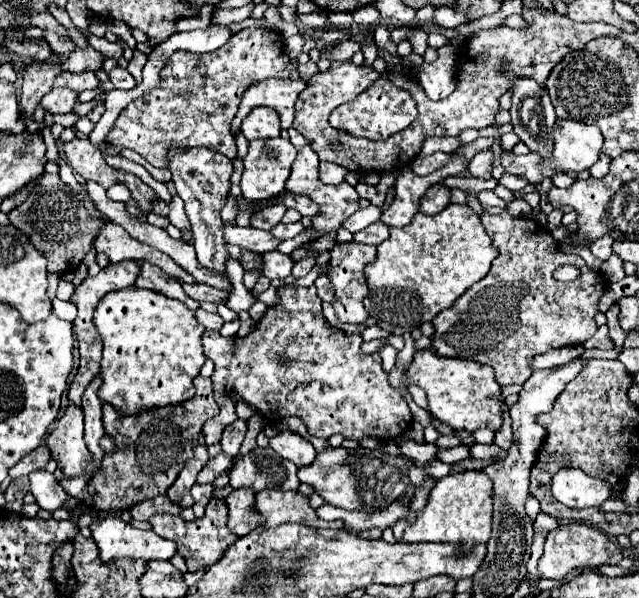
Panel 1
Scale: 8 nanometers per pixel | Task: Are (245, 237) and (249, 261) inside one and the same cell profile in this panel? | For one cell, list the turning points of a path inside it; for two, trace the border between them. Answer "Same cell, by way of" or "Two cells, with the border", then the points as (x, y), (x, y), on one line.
Two cells, with the border (242, 249), (247, 249), (248, 251), (262, 255)

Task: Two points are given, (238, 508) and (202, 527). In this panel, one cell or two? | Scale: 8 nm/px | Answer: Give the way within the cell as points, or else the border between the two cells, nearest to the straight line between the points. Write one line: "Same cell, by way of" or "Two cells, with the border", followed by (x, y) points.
Two cells, with the border (224, 500), (228, 506), (227, 524), (229, 530), (233, 532), (234, 535), (237, 535), (238, 538)

